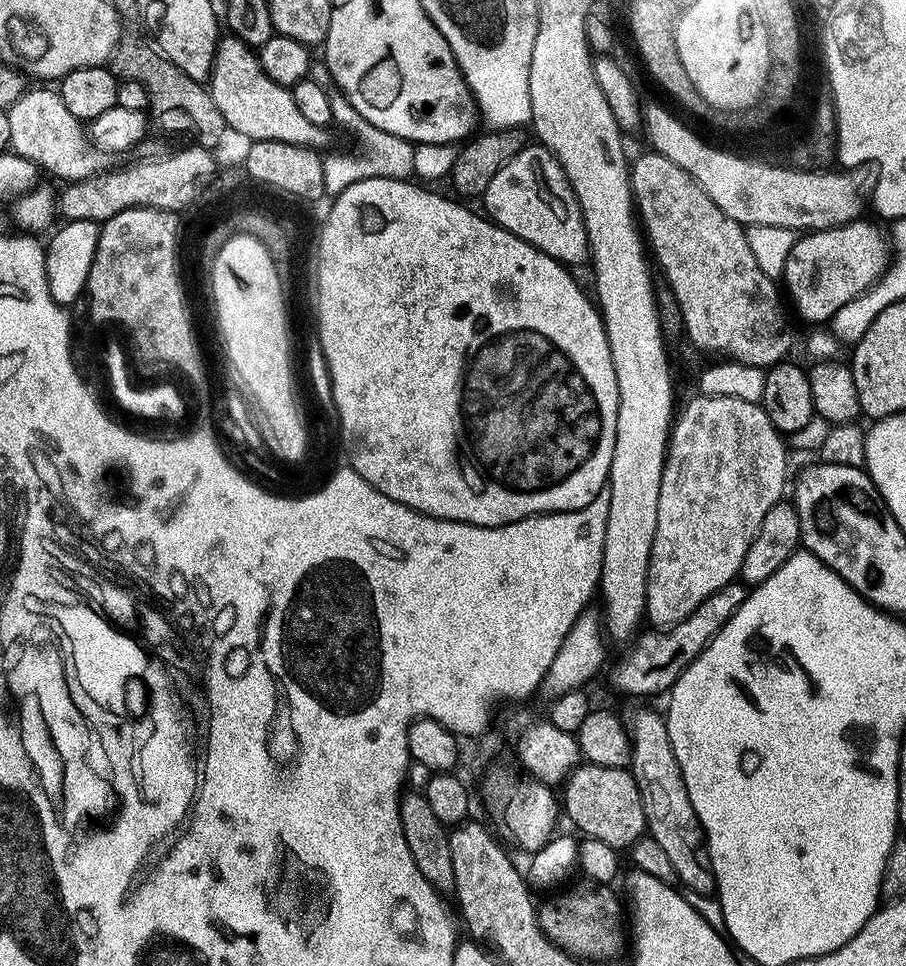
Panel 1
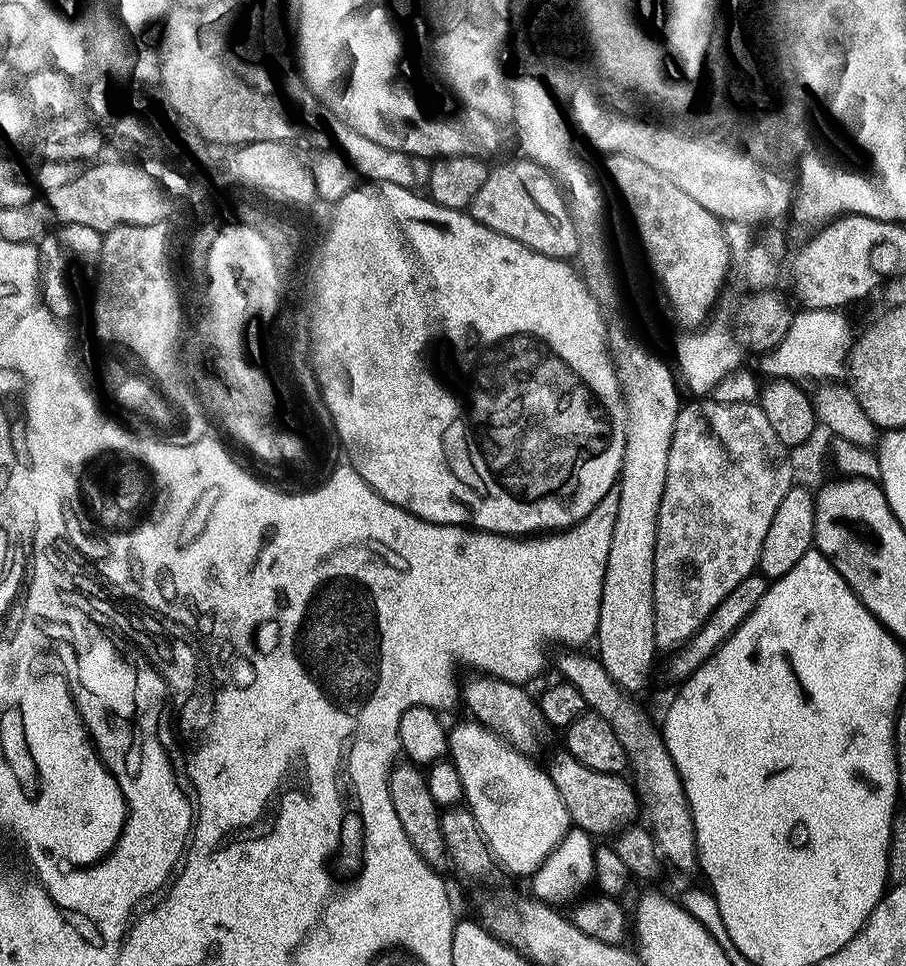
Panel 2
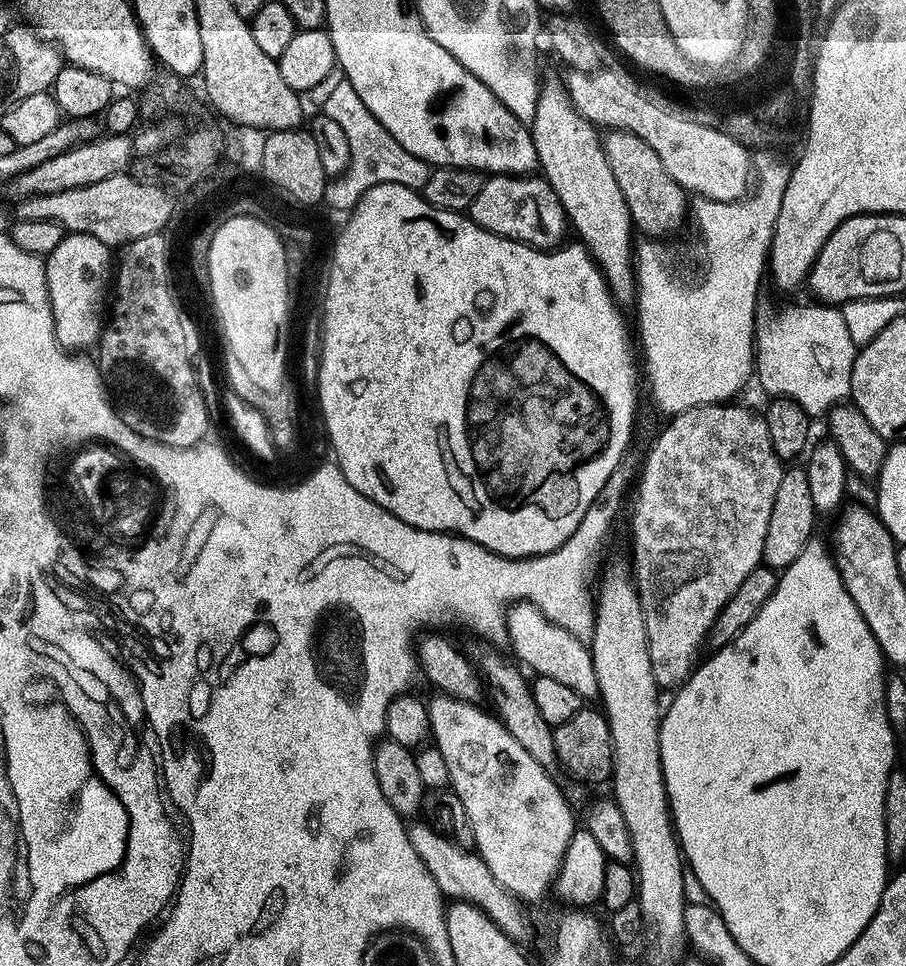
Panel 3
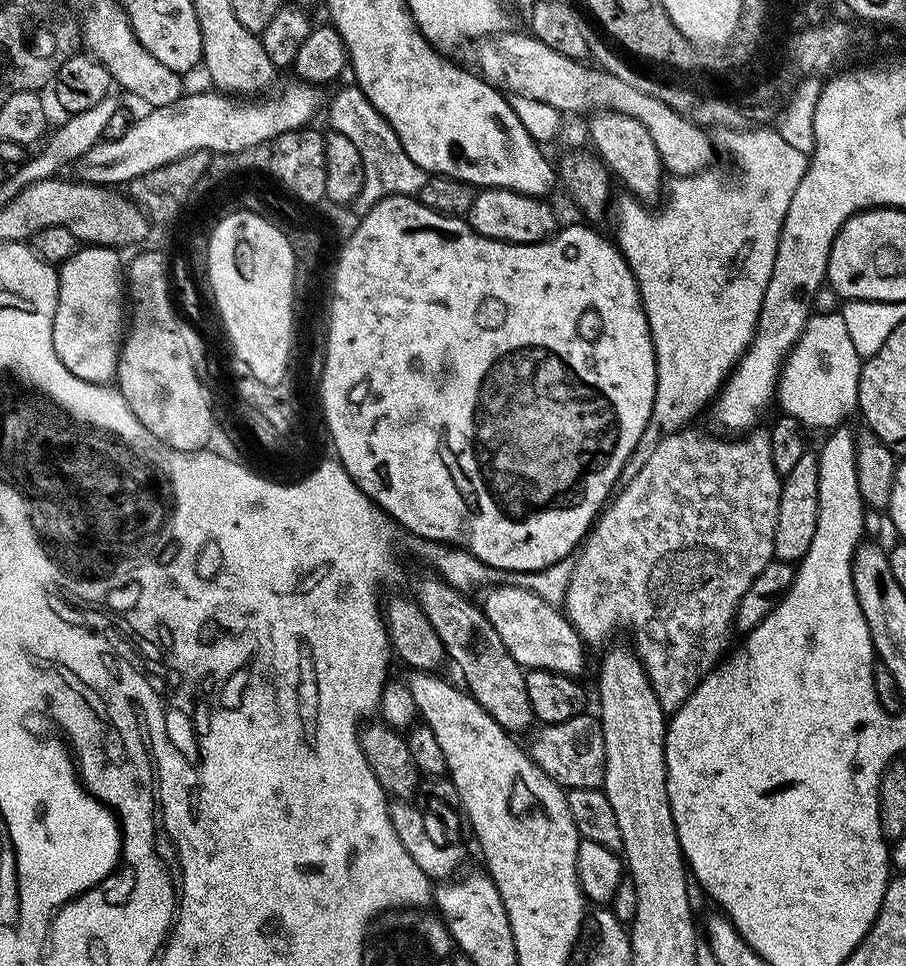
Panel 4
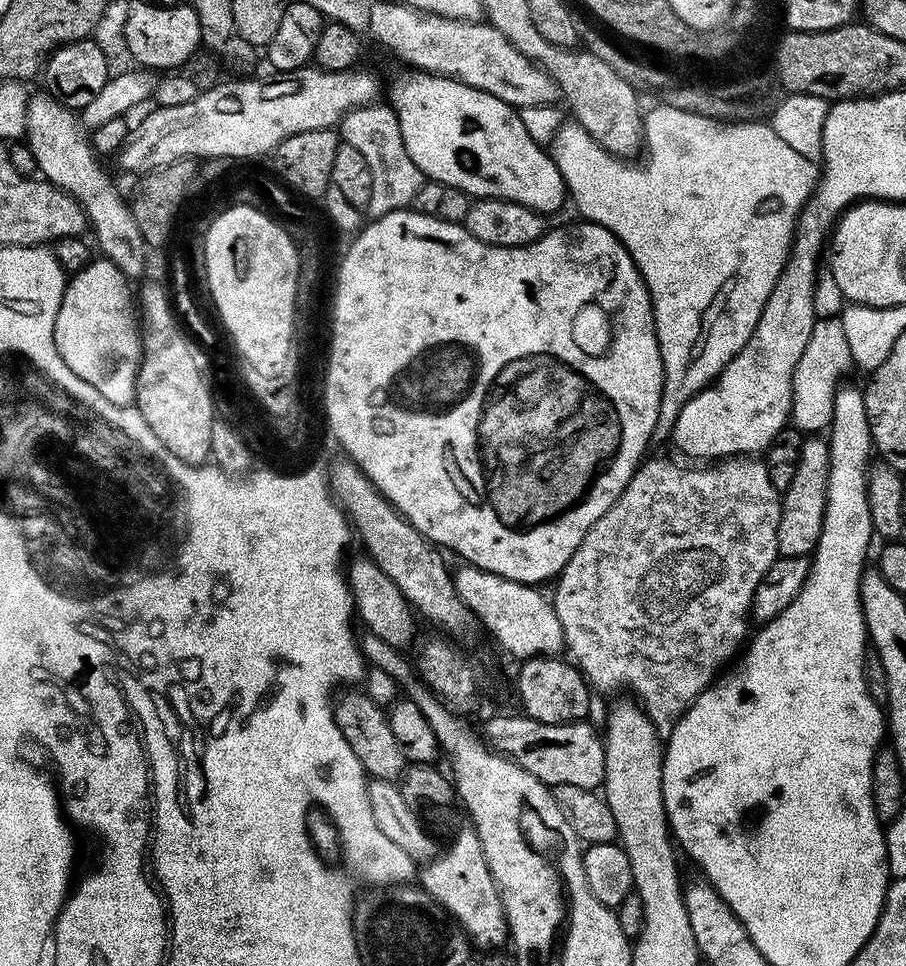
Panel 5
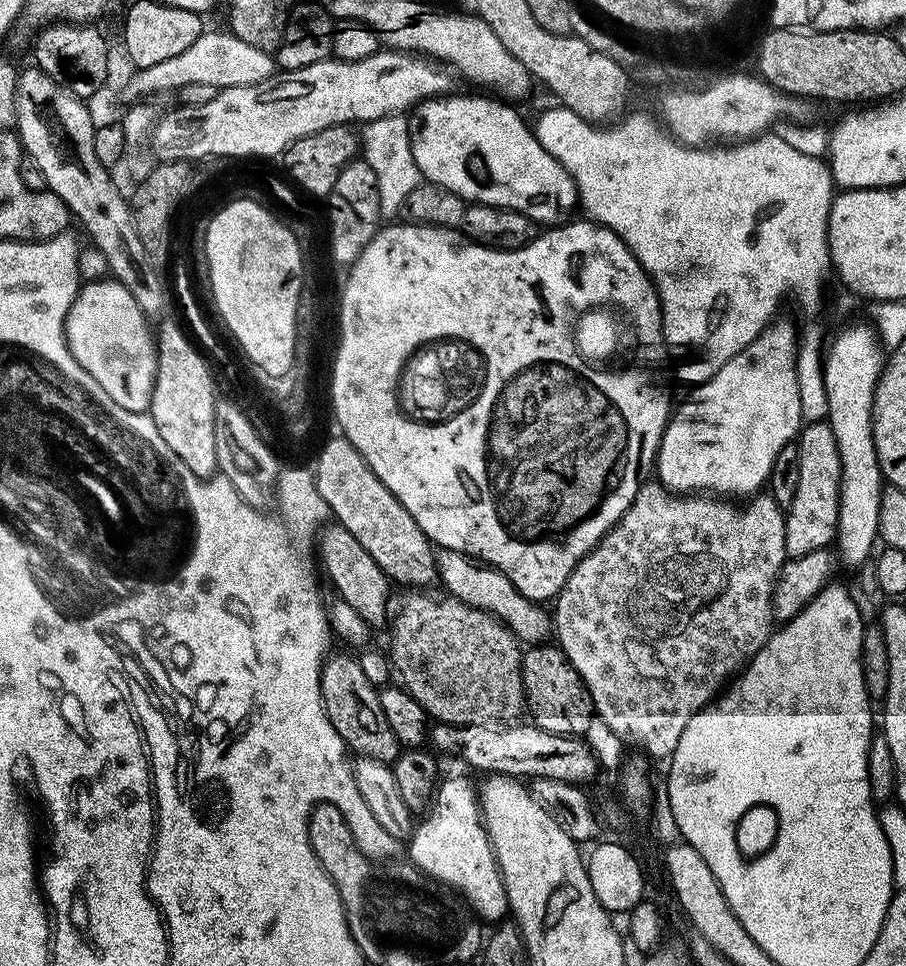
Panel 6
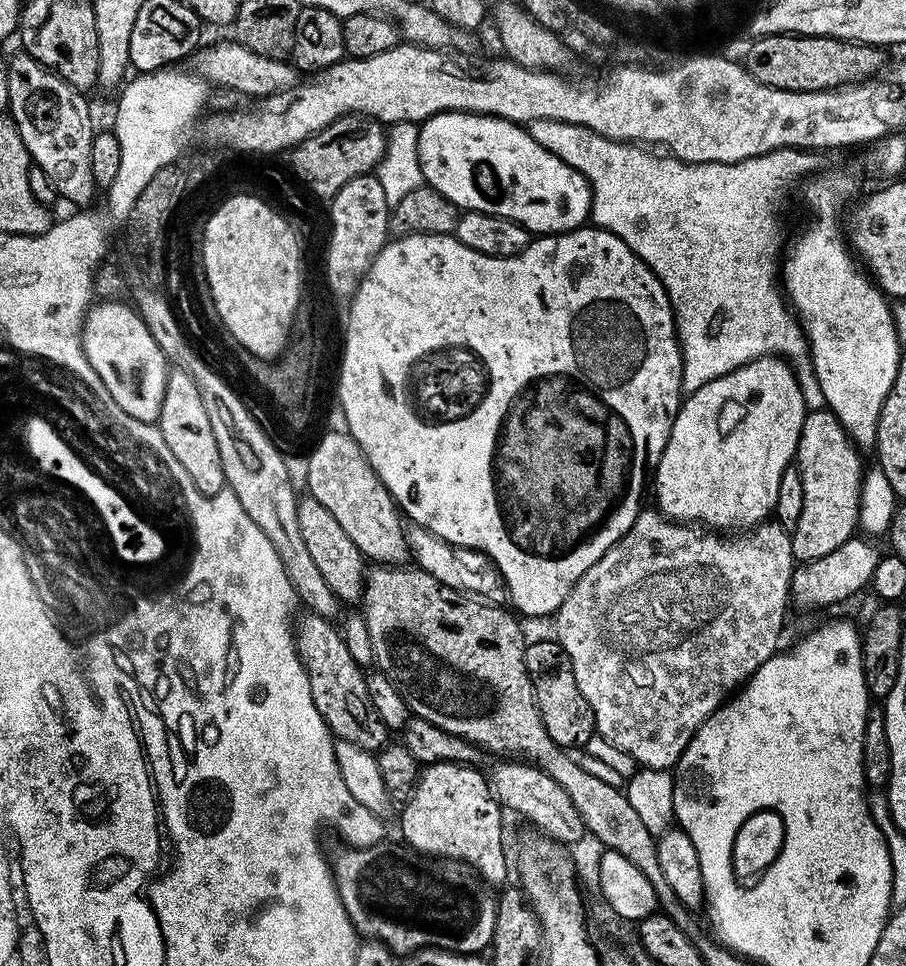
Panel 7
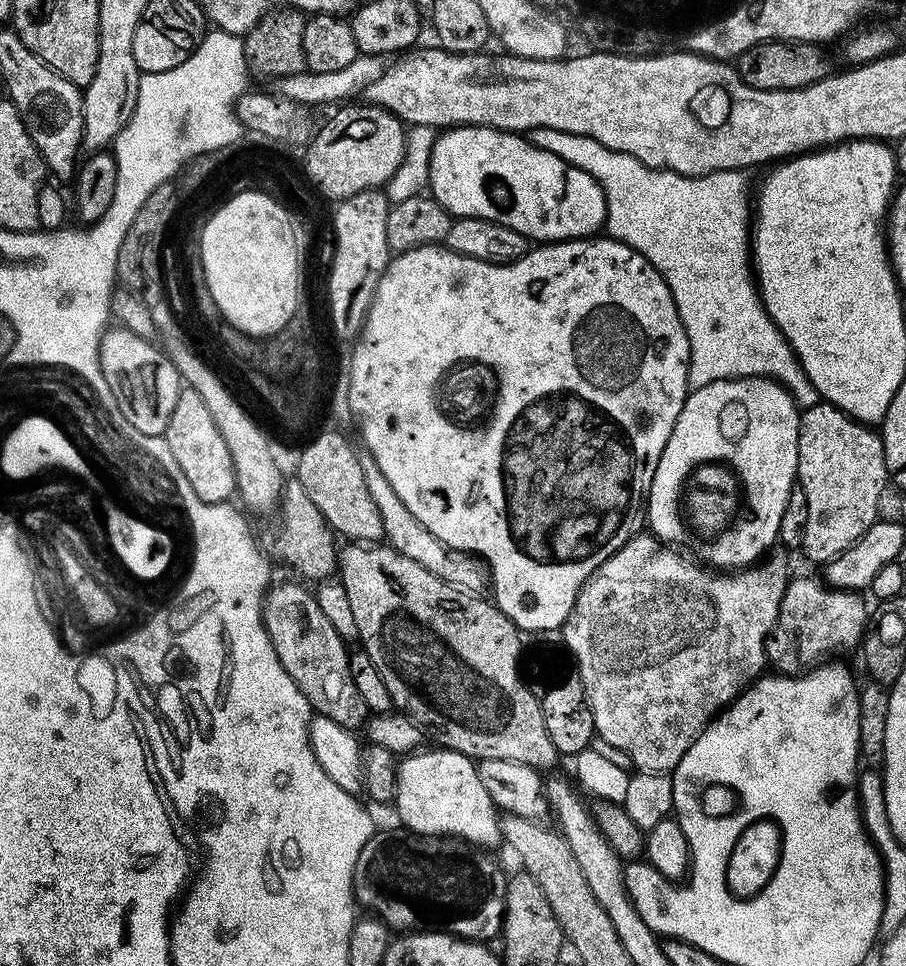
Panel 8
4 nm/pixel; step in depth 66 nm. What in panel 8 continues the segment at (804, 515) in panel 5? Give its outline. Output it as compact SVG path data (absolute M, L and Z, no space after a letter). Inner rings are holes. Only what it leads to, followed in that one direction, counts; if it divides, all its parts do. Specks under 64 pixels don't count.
M821 402L803 409L800 414L798 430L798 470L796 471L798 487L806 494L806 534L802 555L813 560L817 566L823 566L842 554L880 516L880 500L889 487L886 454L880 441L880 433L875 427L860 423L830 403Z

